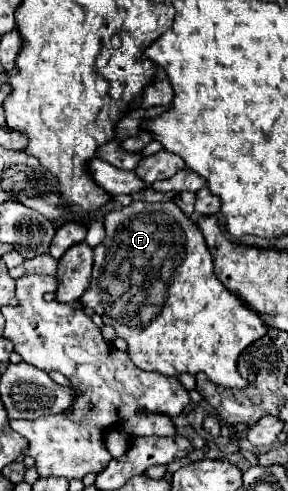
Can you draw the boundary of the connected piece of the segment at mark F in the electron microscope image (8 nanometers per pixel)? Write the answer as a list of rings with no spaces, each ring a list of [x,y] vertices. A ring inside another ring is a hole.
[[[133,202],[129,206],[123,208],[115,208],[113,212],[105,214],[103,218],[103,226],[105,226],[105,238],[99,246],[93,248],[95,252],[95,264],[93,264],[93,274],[91,274],[91,284],[85,290],[85,294],[81,296],[81,304],[93,308],[107,326],[113,326],[117,336],[123,338],[129,344],[129,358],[141,368],[141,370],[151,370],[151,372],[159,372],[165,376],[179,376],[181,372],[189,372],[189,374],[197,374],[197,372],[205,372],[209,380],[213,380],[215,384],[221,386],[229,386],[229,388],[245,388],[245,380],[241,380],[239,372],[237,372],[237,358],[239,354],[257,338],[265,336],[267,326],[261,320],[261,316],[257,316],[257,312],[253,312],[251,308],[247,308],[247,304],[239,298],[233,296],[233,292],[229,292],[215,276],[213,272],[213,258],[209,254],[209,248],[205,244],[205,238],[199,230],[199,226],[175,204],[175,202],[157,202],[157,204],[149,204],[149,202]]]

